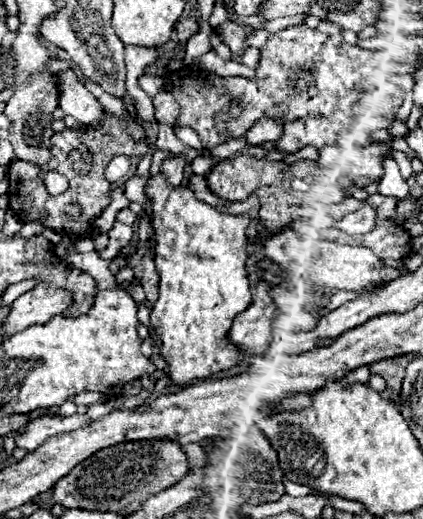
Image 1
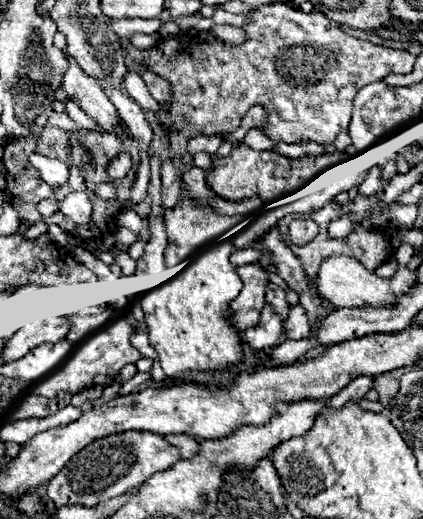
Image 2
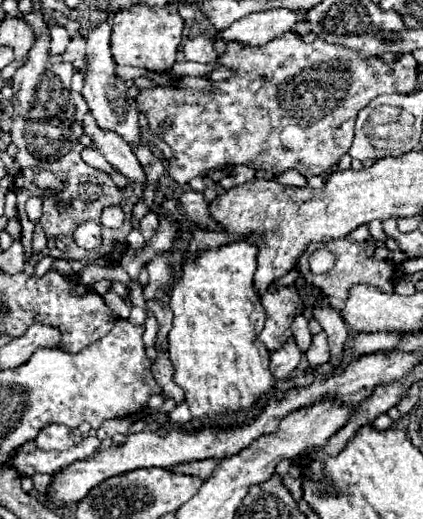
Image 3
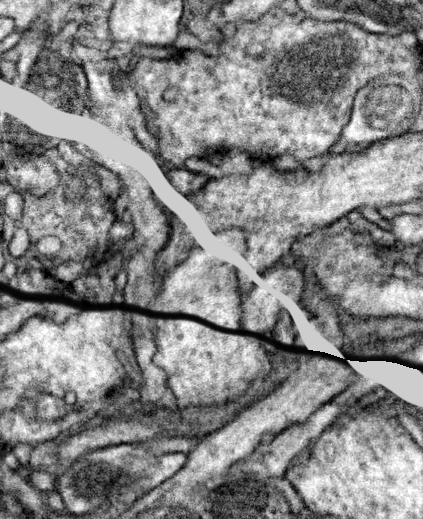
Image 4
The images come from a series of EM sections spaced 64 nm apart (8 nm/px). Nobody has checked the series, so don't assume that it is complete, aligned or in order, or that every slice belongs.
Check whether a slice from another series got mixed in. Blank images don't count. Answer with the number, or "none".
none

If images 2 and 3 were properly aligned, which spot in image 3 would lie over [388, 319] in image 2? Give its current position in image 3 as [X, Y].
[405, 331]

